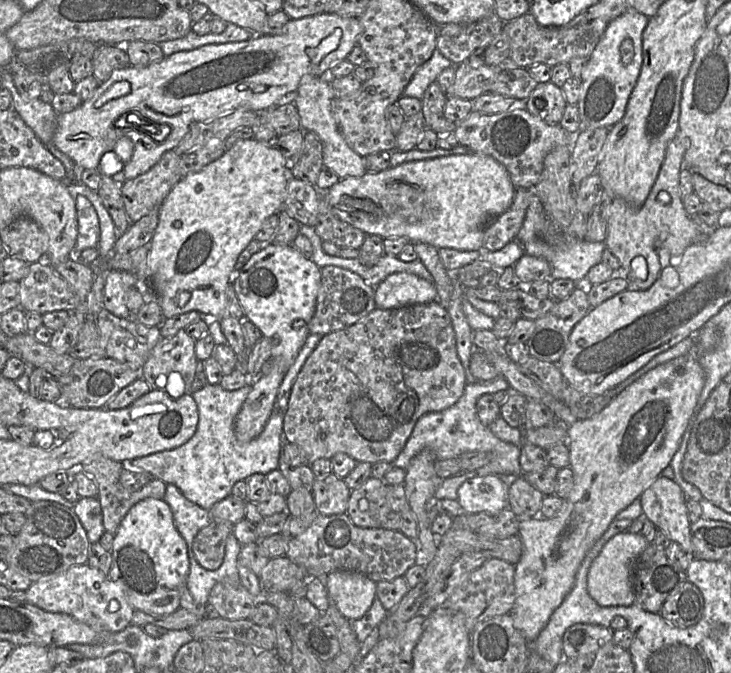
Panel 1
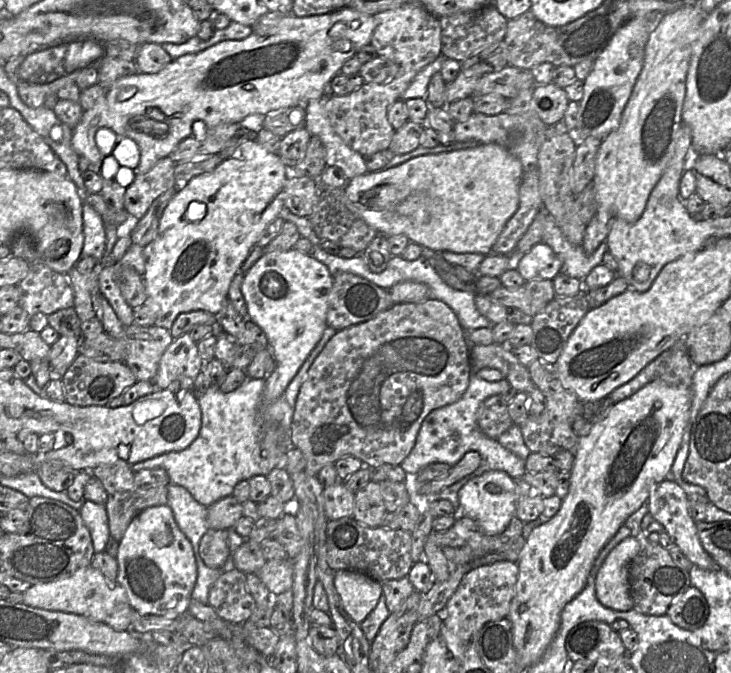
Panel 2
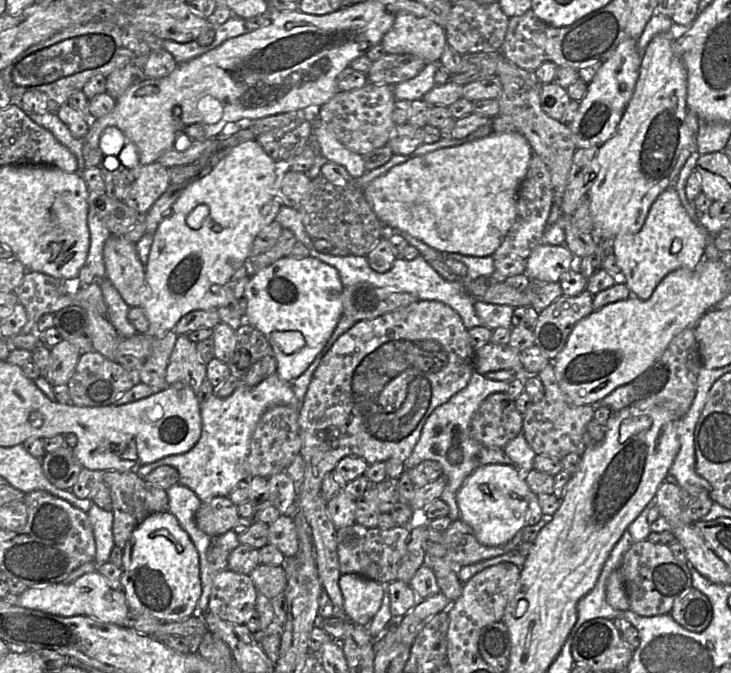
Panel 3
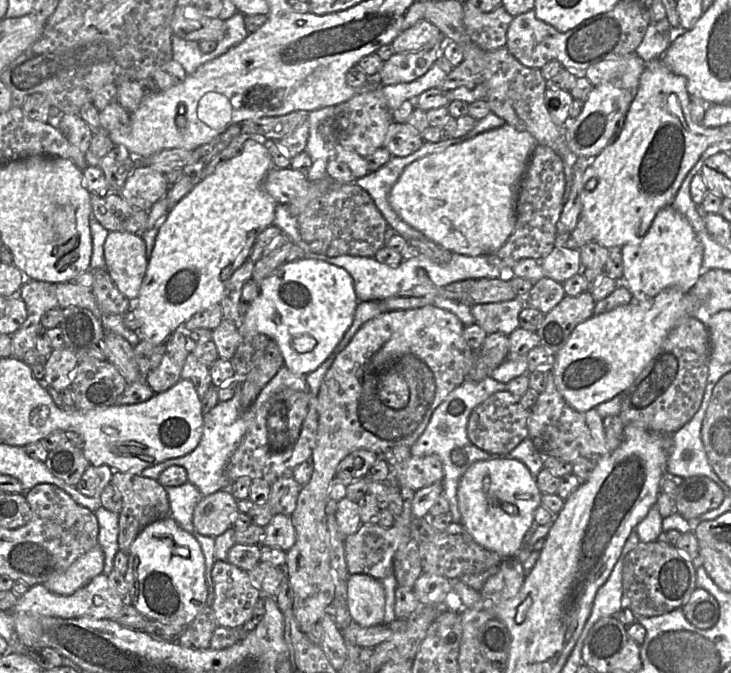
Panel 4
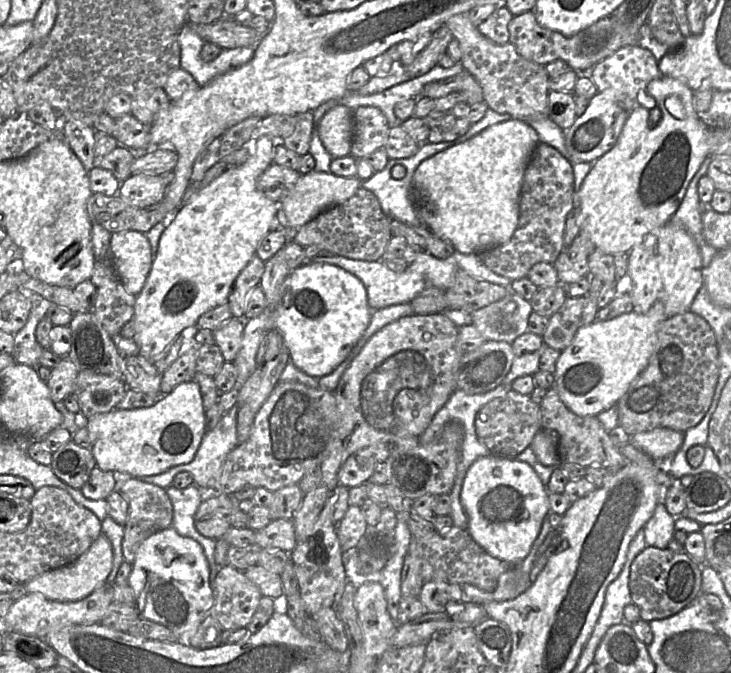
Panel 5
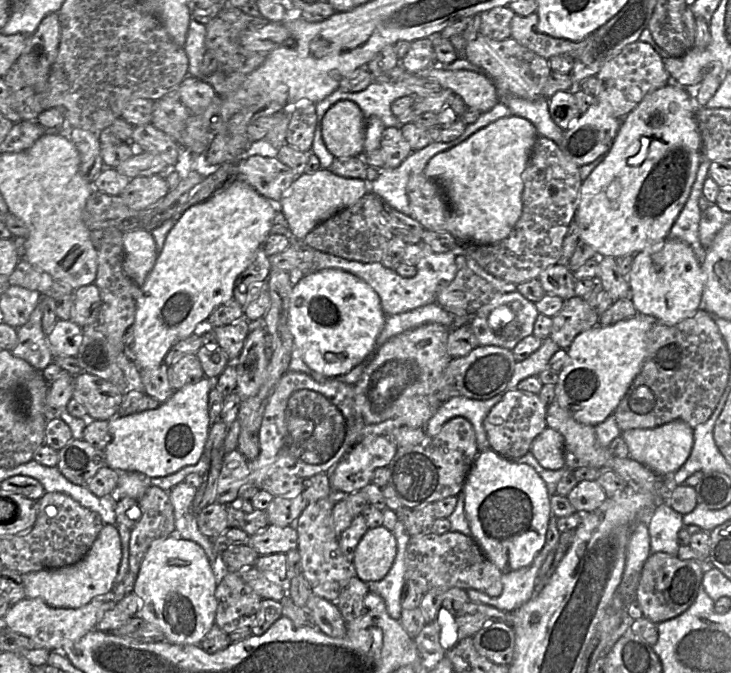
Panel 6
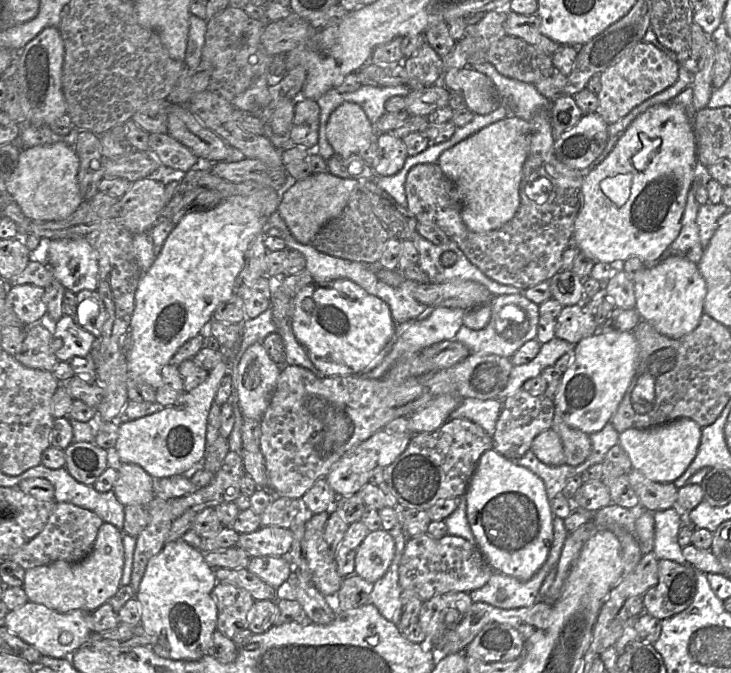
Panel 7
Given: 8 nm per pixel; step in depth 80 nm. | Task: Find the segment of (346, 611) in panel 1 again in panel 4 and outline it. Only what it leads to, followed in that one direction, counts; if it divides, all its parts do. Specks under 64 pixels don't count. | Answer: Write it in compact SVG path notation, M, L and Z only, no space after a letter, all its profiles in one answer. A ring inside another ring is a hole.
M353 574L347 579L346 608L361 627L381 625L385 613L385 591L381 582L368 575Z

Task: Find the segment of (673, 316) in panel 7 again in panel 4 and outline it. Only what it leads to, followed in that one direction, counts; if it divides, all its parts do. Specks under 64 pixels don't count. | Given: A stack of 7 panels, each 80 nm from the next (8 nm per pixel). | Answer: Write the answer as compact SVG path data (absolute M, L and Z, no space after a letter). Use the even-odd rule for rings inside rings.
M672 205L661 209L655 216L649 230L639 243L626 244L620 248L623 259L623 277L620 285L626 286L632 293L634 302L649 309L654 298L666 288L676 288L689 292L703 273L703 247L689 221Z

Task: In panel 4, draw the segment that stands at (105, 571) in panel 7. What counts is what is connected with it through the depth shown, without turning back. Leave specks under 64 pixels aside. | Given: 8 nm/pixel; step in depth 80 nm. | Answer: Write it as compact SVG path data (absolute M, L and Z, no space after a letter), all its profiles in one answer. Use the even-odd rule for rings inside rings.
M97 545L80 556L64 572L58 574L43 585L51 592L59 595L71 595L101 574L104 568L104 553Z

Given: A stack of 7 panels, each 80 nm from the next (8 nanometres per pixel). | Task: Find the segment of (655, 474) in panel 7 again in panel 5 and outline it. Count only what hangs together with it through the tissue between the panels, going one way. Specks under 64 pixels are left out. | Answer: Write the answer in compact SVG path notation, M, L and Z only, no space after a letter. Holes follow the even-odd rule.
M656 428L630 436L630 443L661 463L671 457L682 445L684 432L670 428Z

